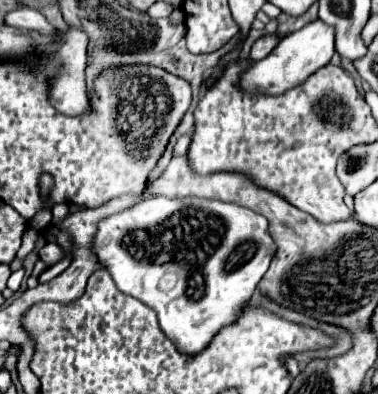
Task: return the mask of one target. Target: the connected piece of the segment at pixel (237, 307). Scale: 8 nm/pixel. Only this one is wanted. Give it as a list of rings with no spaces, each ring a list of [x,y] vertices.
[[[150,197],[130,211],[104,219],[94,237],[94,253],[100,257],[120,291],[140,299],[156,311],[160,329],[180,353],[198,355],[212,343],[222,327],[238,321],[258,281],[266,273],[276,253],[276,245],[268,235],[266,219],[246,207],[198,197]]]

